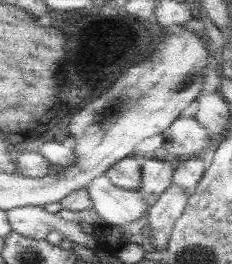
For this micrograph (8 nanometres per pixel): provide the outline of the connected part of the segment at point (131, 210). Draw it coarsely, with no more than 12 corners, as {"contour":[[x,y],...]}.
{"contour":[[108,173],[87,186],[94,209],[111,226],[148,216],[141,191]]}

